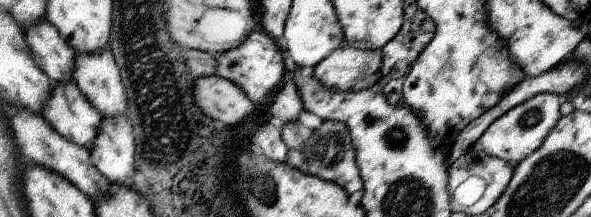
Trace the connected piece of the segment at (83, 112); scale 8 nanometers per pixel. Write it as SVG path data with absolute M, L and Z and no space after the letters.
M51 82L51 86L53 96L47 102L47 108L41 114L41 118L55 132L59 132L59 136L87 148L89 152L91 144L95 144L99 136L99 128L103 126L99 110L83 96L83 92L75 82L73 84Z

